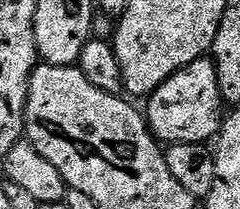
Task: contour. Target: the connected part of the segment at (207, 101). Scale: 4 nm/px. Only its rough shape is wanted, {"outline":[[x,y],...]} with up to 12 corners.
{"outline":[[213,59],[165,80],[145,104],[163,145],[206,144],[222,131]]}

